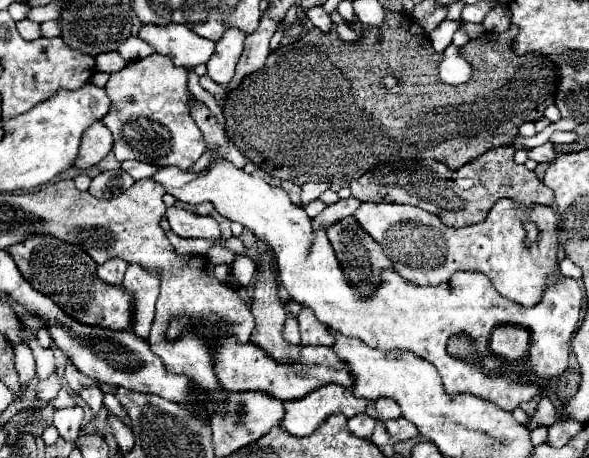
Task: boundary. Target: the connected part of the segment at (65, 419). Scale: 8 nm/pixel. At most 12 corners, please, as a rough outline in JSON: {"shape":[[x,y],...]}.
{"shape":[[83,408],[55,410],[53,424],[67,442],[77,442]]}

